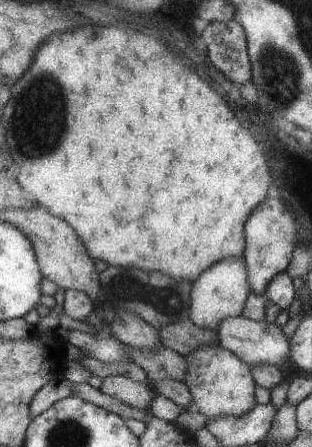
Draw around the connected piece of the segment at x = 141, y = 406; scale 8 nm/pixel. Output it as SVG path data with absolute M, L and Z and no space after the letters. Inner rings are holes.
M129 376L105 377L100 387L105 394L119 398L121 402L129 404L131 408L148 412L149 404L153 400L150 383L129 380Z

